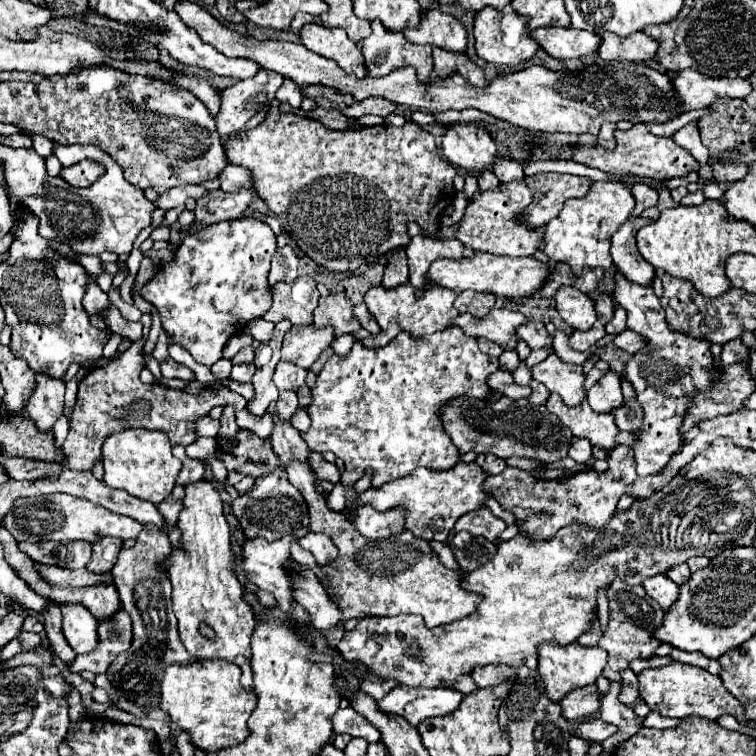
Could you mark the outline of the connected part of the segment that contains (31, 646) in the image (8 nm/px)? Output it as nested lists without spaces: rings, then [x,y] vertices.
[[[21,632],[17,636],[17,640],[21,642],[23,646],[23,652],[31,652],[31,650],[37,650],[41,646],[41,636],[39,634],[29,634],[29,632]]]

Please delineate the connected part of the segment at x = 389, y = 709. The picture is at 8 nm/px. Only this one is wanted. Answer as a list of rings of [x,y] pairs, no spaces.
[[[395,686],[387,696],[383,696],[377,706],[385,714],[403,716],[411,726],[419,726],[425,718],[451,714],[463,694],[453,688],[407,688]]]

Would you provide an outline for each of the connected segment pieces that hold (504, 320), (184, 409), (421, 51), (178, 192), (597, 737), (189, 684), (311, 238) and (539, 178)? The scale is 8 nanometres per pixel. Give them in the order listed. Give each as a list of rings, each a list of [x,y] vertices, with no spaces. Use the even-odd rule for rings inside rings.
[[[493,306],[489,314],[485,314],[483,318],[475,318],[471,314],[459,314],[455,322],[451,322],[451,326],[459,326],[467,336],[473,338],[483,336],[491,342],[497,342],[505,350],[513,350],[519,340],[517,328],[525,322],[527,318],[517,310],[505,306]]]
[[[143,314],[143,338],[133,342],[127,352],[123,352],[119,358],[107,362],[105,366],[99,366],[95,370],[89,370],[83,380],[79,382],[77,402],[73,406],[71,418],[69,418],[69,434],[65,438],[63,450],[65,450],[65,468],[73,470],[91,470],[97,458],[101,458],[101,444],[103,440],[113,434],[127,428],[147,428],[147,430],[163,430],[169,434],[171,444],[189,446],[197,440],[195,422],[201,416],[207,416],[211,408],[215,406],[233,406],[235,410],[243,410],[247,400],[239,396],[237,392],[231,392],[229,388],[215,384],[205,386],[201,394],[193,396],[185,390],[173,390],[161,384],[143,384],[139,380],[139,372],[145,362],[143,346],[147,340],[147,334],[151,330],[151,314]]]
[[[379,20],[371,22],[371,34],[363,40],[357,42],[357,48],[361,50],[363,58],[365,58],[365,66],[367,66],[367,74],[373,78],[385,76],[389,72],[393,72],[395,68],[401,66],[413,66],[417,70],[417,76],[421,82],[429,80],[429,74],[433,70],[433,58],[431,58],[431,46],[417,46],[405,40],[405,36],[401,32],[391,32],[387,30]]]
[[[179,186],[179,188],[175,188],[175,190],[167,190],[167,192],[159,194],[159,198],[153,200],[153,202],[155,202],[155,208],[171,210],[171,208],[183,206],[187,198],[197,200],[197,198],[201,198],[203,194],[207,194],[207,190],[201,188],[201,186]]]
[[[591,720],[591,722],[583,722],[577,728],[577,734],[587,738],[587,740],[595,740],[595,742],[603,742],[605,738],[613,736],[617,732],[617,726],[611,726],[603,720]]]
[[[197,660],[187,666],[167,666],[161,680],[161,708],[177,730],[191,736],[191,744],[205,754],[243,742],[249,734],[247,720],[255,710],[255,692],[245,692],[239,684],[239,666],[225,660]]]
[[[271,108],[257,128],[229,136],[223,148],[231,164],[251,172],[255,192],[279,216],[281,228],[285,228],[297,246],[317,264],[335,272],[351,272],[351,266],[357,270],[373,266],[379,256],[407,246],[407,220],[415,220],[425,232],[435,234],[439,218],[451,202],[453,176],[457,174],[439,156],[435,138],[413,122],[405,122],[401,128],[381,124],[357,132],[333,132],[319,122]]]
[[[555,172],[527,176],[525,184],[533,195],[533,202],[525,208],[525,224],[533,228],[551,222],[561,212],[565,200],[583,198],[591,188],[589,178]]]

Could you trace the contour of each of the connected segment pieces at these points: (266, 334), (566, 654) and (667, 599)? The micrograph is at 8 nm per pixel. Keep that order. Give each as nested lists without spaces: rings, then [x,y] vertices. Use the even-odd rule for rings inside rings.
[[[262,317],[251,320],[244,328],[244,332],[251,334],[254,340],[266,342],[272,336],[275,324]]]
[[[543,642],[543,644],[539,644],[537,658],[539,658],[537,672],[539,672],[539,676],[545,684],[547,696],[553,702],[559,702],[565,694],[569,694],[575,688],[583,688],[587,684],[593,684],[601,676],[603,668],[605,668],[605,662],[607,662],[607,654],[605,654],[603,648],[581,646],[577,642],[567,644],[567,646],[559,646],[559,644],[553,644],[553,642]]]
[[[657,574],[657,576],[651,576],[647,580],[643,580],[643,588],[647,590],[647,594],[659,602],[659,606],[663,610],[669,610],[669,606],[677,600],[679,596],[679,586],[667,578],[665,574]]]

